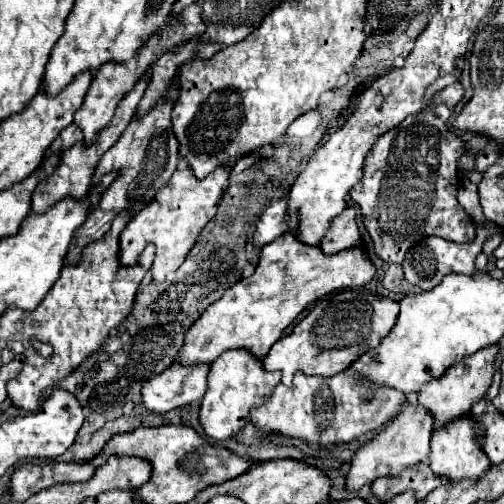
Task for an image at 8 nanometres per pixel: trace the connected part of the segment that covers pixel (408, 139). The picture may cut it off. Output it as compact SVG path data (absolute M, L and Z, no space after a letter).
M460 82L444 88L432 98L428 108L420 110L414 116L408 116L400 126L392 128L376 140L372 152L364 160L364 176L358 184L350 188L350 196L360 204L364 226L374 240L374 250L378 256L386 258L386 252L404 252L404 246L412 246L424 236L442 236L450 242L464 244L470 238L476 238L476 228L464 208L458 204L458 160L466 152L466 144L448 128L454 106L462 100L464 88Z

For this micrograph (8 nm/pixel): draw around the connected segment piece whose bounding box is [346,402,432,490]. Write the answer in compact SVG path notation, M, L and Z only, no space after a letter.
M404 402L400 414L390 420L380 434L376 434L370 442L360 446L350 462L350 470L346 474L348 490L358 490L364 484L374 482L380 476L396 476L406 466L428 460L430 454L430 434L432 434L432 416L420 408L416 402Z

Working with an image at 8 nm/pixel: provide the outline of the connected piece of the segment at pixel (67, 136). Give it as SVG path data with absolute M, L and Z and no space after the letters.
M70 124L70 126L64 128L62 134L60 134L60 152L64 152L66 148L70 148L72 144L82 142L82 140L84 140L84 134L80 132L80 128L76 128L76 124Z

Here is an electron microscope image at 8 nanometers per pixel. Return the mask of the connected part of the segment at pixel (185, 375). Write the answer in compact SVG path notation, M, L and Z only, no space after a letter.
M174 362L160 376L144 382L144 406L152 412L168 412L192 402L200 402L206 392L210 364L184 366Z

